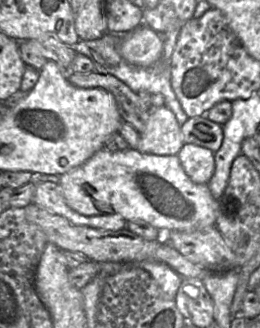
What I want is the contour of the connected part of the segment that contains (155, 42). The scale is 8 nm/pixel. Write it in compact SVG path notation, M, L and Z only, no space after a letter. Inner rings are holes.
M146 25L126 33L118 41L118 52L128 63L151 67L162 60L162 36Z

